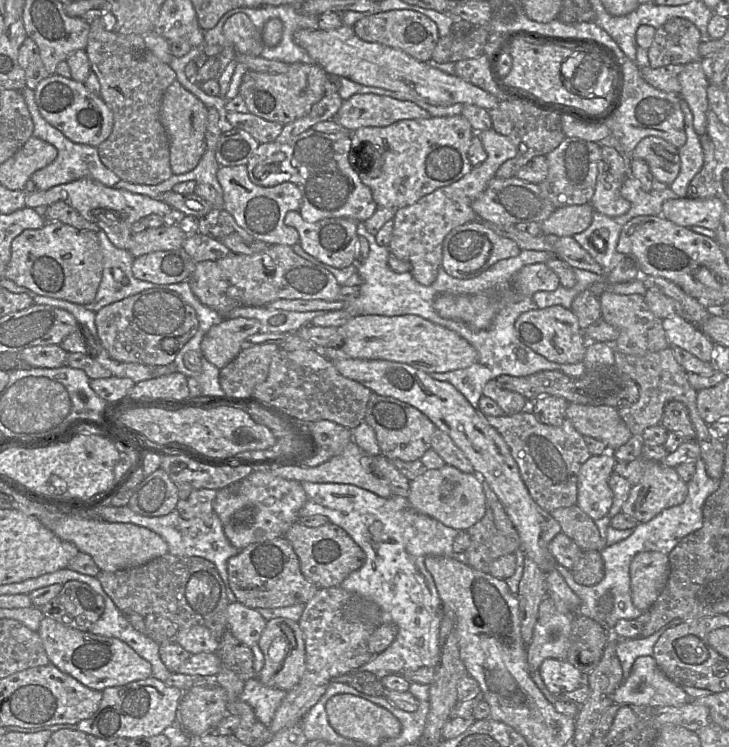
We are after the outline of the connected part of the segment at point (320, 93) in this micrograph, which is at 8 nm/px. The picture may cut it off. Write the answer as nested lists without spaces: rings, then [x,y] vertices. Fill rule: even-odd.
[[[300,62],[290,64],[284,73],[248,70],[242,78],[239,94],[249,113],[268,121],[289,124],[308,114],[312,106],[325,95],[326,74],[325,70],[315,63]]]

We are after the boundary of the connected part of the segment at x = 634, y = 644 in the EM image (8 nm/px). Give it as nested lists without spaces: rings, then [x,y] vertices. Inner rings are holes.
[[[679,618],[673,619],[648,637],[621,639],[618,641],[616,645],[616,654],[622,666],[623,681],[629,677],[635,660],[640,656],[653,656],[655,643],[662,633],[666,629],[680,624],[682,621],[683,620]]]

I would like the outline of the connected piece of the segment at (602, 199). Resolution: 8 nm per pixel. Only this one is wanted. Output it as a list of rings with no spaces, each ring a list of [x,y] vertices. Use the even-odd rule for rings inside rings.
[[[601,145],[595,192],[590,201],[594,211],[608,217],[621,216],[629,211],[631,203],[620,194],[627,176],[627,164],[621,153],[612,146]]]

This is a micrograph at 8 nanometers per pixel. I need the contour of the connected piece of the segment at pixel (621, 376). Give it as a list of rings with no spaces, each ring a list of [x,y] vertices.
[[[599,365],[593,369],[587,369],[578,378],[570,377],[558,370],[548,370],[523,377],[501,375],[495,381],[501,388],[519,393],[530,401],[541,396],[551,395],[562,397],[569,403],[592,406],[607,405],[619,409],[632,405],[639,398],[637,383],[615,365]]]

